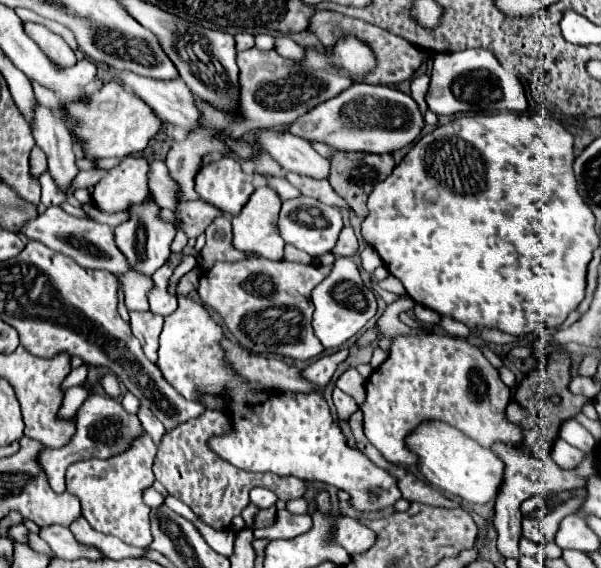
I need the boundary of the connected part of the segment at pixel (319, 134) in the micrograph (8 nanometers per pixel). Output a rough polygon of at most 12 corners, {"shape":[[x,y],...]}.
{"shape":[[353,84],[289,132],[391,154],[423,130],[397,88]]}

